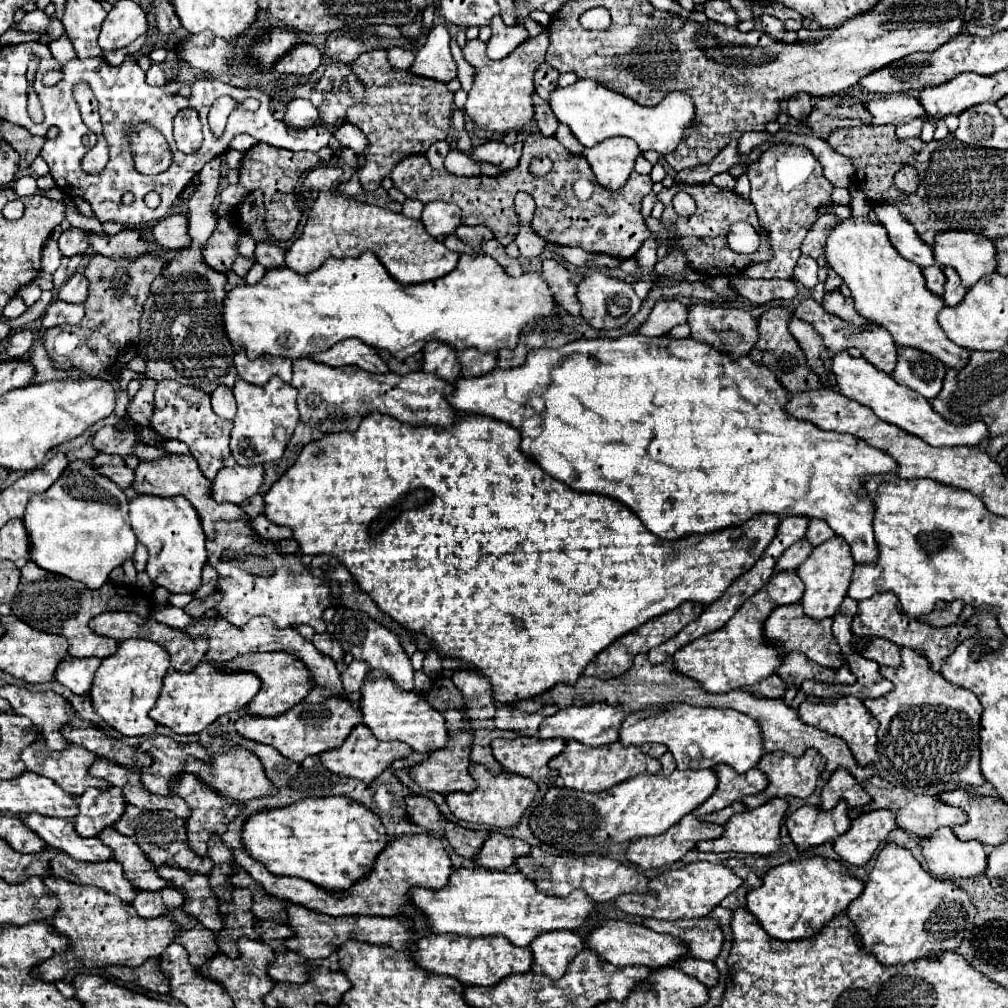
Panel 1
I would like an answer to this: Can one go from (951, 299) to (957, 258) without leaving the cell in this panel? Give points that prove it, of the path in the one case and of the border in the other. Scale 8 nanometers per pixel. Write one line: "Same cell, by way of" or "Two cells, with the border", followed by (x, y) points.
Two cells, with the border (941, 266), (949, 266), (955, 269), (961, 278), (963, 287), (968, 290)

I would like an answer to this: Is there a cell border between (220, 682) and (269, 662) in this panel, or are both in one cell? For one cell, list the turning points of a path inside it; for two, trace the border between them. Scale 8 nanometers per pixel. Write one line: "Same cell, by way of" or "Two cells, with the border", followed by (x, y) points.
Two cells, with the border (216, 664), (216, 668), (224, 672), (251, 672), (259, 678), (259, 692), (248, 704), (247, 711)

